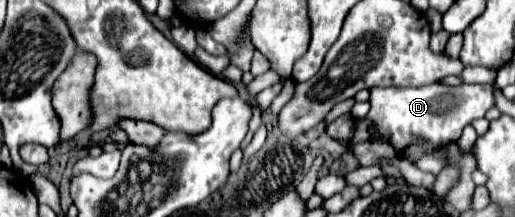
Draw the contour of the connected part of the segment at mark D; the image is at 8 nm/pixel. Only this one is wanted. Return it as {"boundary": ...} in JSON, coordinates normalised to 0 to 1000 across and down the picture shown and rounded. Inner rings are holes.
{"boundary":[[[951,382],[936,392],[823,392],[823,401],[726,401],[718,438],[718,521],[691,558],[691,604],[680,687],[691,705],[699,760],[730,760],[738,724],[777,714],[804,631],[835,641],[843,668],[889,650],[897,594],[944,530],[959,475],[959,410]]]}

